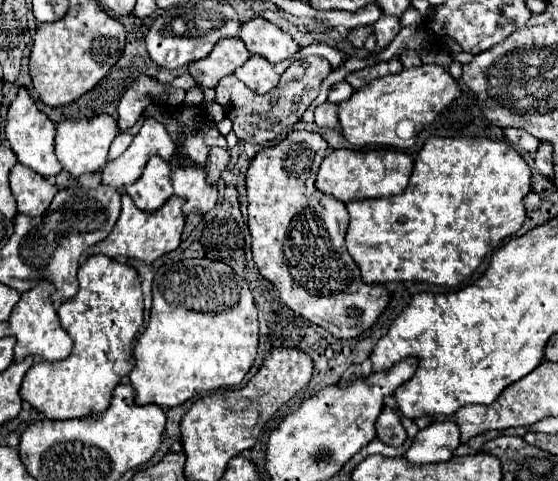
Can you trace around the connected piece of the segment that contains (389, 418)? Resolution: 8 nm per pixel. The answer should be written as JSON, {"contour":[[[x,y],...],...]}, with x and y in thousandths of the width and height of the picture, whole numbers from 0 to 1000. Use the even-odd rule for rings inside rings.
{"contour":[[[695,823],[688,832],[688,848],[685,848],[677,877],[674,877],[674,902],[677,902],[681,919],[699,923],[699,927],[720,927],[728,915],[728,894],[717,877],[713,857],[706,852],[706,827],[703,823]]]}

